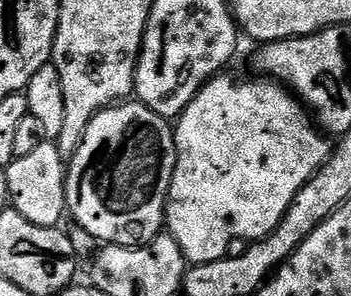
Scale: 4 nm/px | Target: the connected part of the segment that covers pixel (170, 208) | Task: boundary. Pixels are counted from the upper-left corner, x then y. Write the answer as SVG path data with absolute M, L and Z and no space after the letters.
M223 72L202 86L198 95L188 104L188 108L182 111L176 119L174 143L176 144L178 159L176 160L170 190L166 193L166 221L164 226L168 233L174 237L176 244L180 244L187 263L199 266L205 262L215 262L231 253L232 247L230 245L233 242L242 241L242 244L249 244L266 238L278 227L280 220L284 220L292 200L296 200L296 192L300 192L300 188L304 188L304 184L308 184L308 180L312 180L314 173L330 158L331 139L324 136L323 131L316 125L315 119L311 117L306 107L285 86L273 80L258 81L262 82L245 82L242 78L233 78L230 72Z

